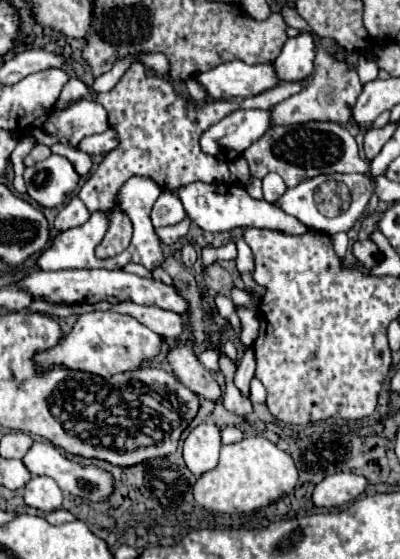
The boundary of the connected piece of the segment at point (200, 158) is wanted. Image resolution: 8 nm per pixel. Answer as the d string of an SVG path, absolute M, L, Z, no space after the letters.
M132 64L126 74L120 78L120 82L104 94L98 94L98 102L108 112L108 124L114 132L118 132L120 146L112 150L102 164L96 168L96 172L82 184L78 196L86 204L90 212L104 212L108 214L108 232L102 240L102 244L96 248L96 254L100 258L116 256L123 252L132 240L132 222L128 222L128 216L116 206L116 194L120 192L120 186L132 176L147 176L152 178L162 190L176 190L192 184L192 182L228 182L230 172L224 162L218 162L210 154L204 154L200 150L200 136L210 126L228 116L232 110L238 108L270 108L288 96L300 92L308 86L308 80L304 82L284 82L282 86L276 86L260 96L246 98L242 102L224 102L224 100L212 100L204 104L188 102L170 80L148 74L142 64Z

